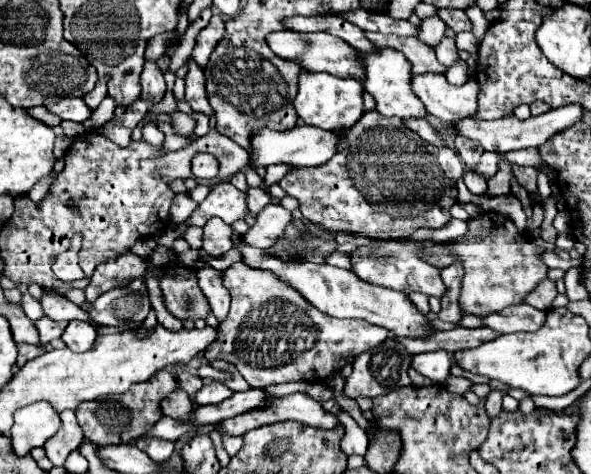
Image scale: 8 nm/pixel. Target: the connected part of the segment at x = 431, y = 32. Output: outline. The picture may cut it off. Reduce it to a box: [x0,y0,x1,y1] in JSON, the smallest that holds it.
[419,17,445,47]

